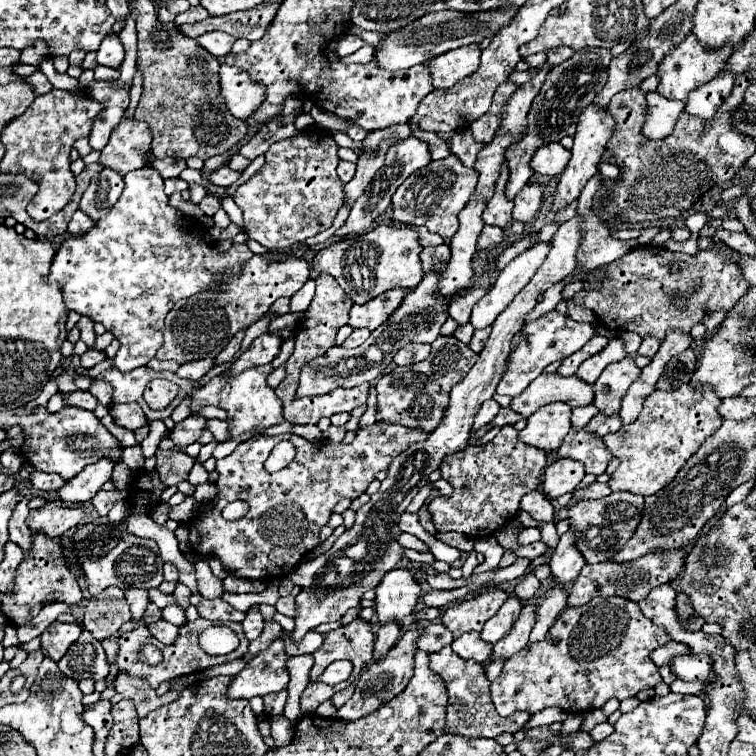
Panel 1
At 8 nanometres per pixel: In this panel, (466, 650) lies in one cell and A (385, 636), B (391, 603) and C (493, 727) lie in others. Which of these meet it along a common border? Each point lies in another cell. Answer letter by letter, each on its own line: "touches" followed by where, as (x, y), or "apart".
A: apart
B: apart
C: touches (464, 658)

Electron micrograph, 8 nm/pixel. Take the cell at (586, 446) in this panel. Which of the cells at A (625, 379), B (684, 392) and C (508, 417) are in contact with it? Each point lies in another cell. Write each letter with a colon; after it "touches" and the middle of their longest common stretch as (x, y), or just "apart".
A: apart
B: touches (606, 447)
C: apart

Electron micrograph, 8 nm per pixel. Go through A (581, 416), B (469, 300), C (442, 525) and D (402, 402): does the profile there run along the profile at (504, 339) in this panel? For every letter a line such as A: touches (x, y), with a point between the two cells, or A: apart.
A: apart
B: apart
C: touches (452, 454)
D: touches (449, 394)

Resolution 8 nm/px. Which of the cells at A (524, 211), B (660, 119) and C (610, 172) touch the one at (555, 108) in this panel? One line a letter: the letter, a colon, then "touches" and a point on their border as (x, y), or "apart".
A: touches (520, 190)
B: apart
C: apart

